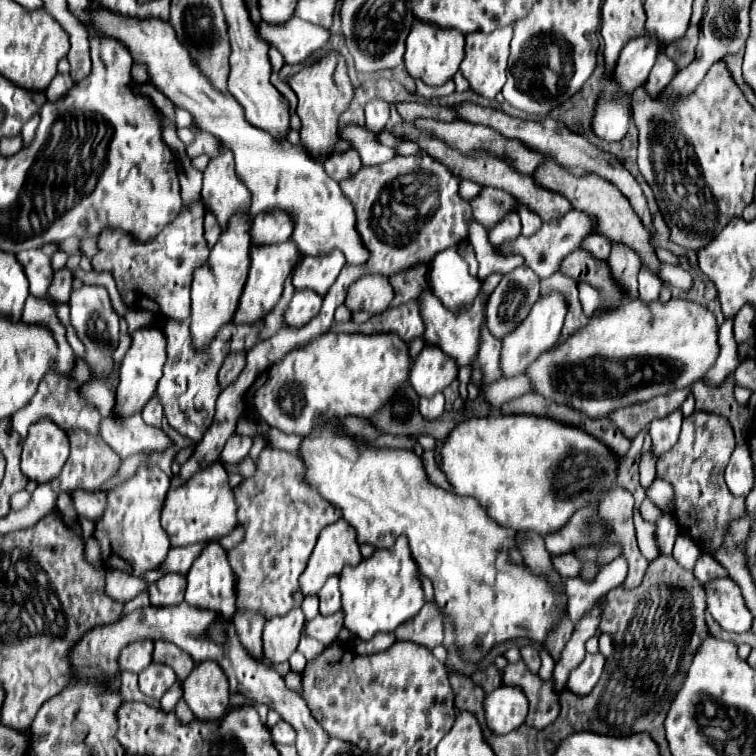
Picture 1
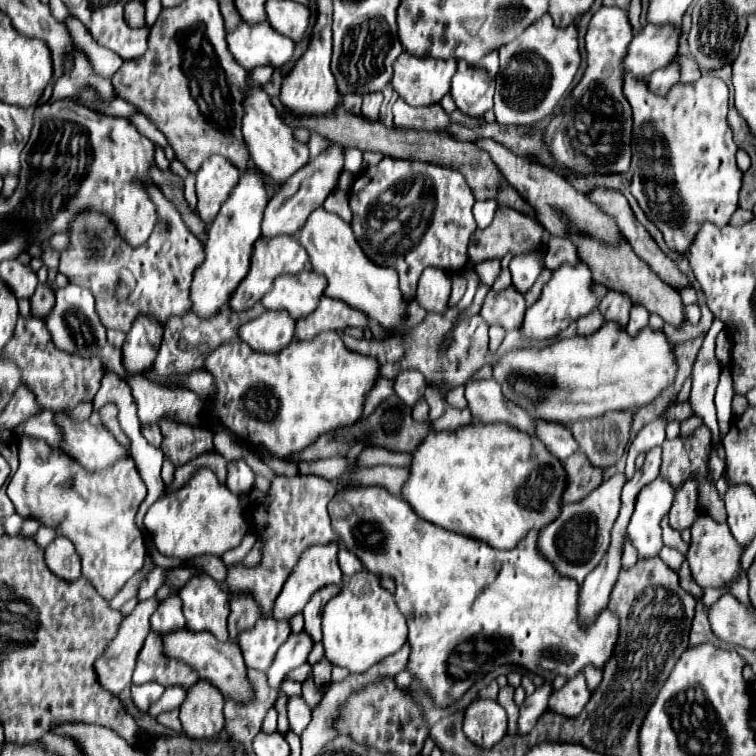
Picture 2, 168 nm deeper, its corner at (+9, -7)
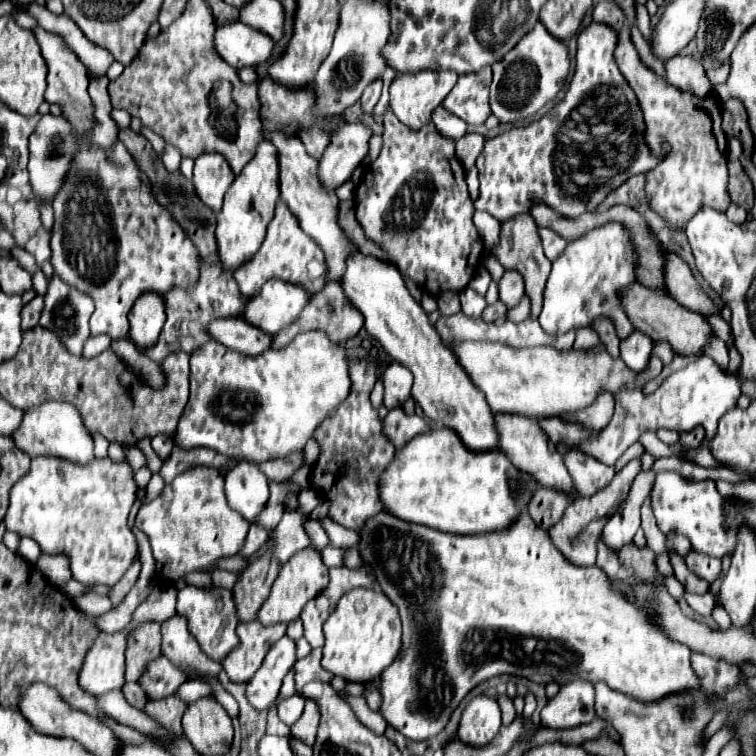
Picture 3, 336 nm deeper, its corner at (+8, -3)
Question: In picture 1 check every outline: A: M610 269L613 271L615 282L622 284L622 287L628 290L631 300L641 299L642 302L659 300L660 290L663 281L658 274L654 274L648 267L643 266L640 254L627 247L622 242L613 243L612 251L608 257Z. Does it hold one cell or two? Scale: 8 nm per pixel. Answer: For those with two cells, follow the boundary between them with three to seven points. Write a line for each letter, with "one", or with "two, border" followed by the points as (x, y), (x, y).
A: two, border (642, 265), (636, 276), (637, 297)

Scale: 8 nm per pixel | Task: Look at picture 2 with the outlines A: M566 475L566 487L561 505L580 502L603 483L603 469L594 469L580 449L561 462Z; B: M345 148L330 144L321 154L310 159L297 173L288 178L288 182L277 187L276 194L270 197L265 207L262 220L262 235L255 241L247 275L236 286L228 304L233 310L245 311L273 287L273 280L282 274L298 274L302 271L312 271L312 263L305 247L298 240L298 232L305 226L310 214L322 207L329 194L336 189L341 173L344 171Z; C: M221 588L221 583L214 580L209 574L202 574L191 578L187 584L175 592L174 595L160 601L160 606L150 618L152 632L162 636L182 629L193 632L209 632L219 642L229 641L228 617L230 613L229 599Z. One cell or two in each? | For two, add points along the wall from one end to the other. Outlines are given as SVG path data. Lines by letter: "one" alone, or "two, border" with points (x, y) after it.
A: one
B: two, border (262, 235), (287, 234), (296, 236)
C: two, border (177, 592), (181, 601), (181, 610), (186, 628)

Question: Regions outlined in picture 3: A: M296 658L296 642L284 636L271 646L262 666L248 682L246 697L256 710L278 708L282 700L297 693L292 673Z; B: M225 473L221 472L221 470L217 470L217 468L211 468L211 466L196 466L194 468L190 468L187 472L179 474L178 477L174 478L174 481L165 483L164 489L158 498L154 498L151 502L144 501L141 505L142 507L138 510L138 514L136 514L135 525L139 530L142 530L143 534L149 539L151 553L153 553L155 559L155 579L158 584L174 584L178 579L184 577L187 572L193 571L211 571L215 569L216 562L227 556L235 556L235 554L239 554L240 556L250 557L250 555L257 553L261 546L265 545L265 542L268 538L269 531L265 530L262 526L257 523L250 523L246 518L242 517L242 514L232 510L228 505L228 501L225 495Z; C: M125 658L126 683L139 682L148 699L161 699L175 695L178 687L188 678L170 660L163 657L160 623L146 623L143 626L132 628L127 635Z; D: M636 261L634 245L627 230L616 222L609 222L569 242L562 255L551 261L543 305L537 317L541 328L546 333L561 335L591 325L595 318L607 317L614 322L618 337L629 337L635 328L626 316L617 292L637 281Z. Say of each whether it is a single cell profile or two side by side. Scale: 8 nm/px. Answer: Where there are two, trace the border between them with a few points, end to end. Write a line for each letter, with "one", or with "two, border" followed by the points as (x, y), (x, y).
A: two, border (291, 671), (281, 681), (277, 695), (272, 703), (273, 705)
B: two, border (251, 523), (245, 538), (238, 553)
C: two, border (162, 657), (156, 658), (146, 667), (139, 681)
D: one

